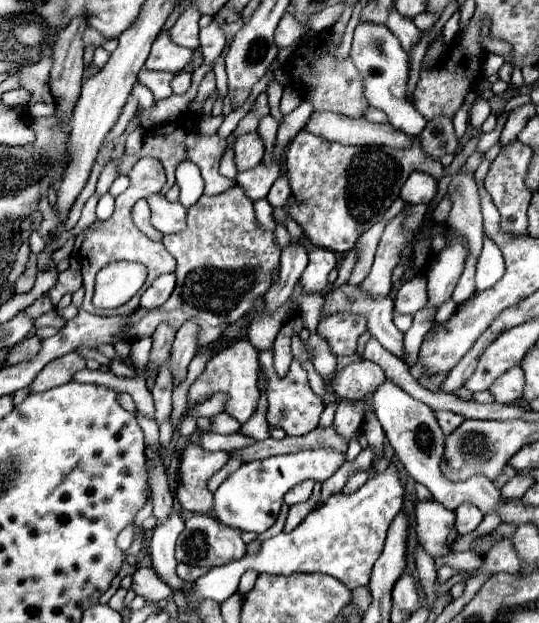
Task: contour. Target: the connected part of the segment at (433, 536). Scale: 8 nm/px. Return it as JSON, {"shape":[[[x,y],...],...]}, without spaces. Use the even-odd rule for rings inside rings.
{"shape":[[[423,500],[415,504],[415,530],[419,544],[433,558],[449,554],[449,546],[457,538],[453,512],[441,506],[437,500]]]}

